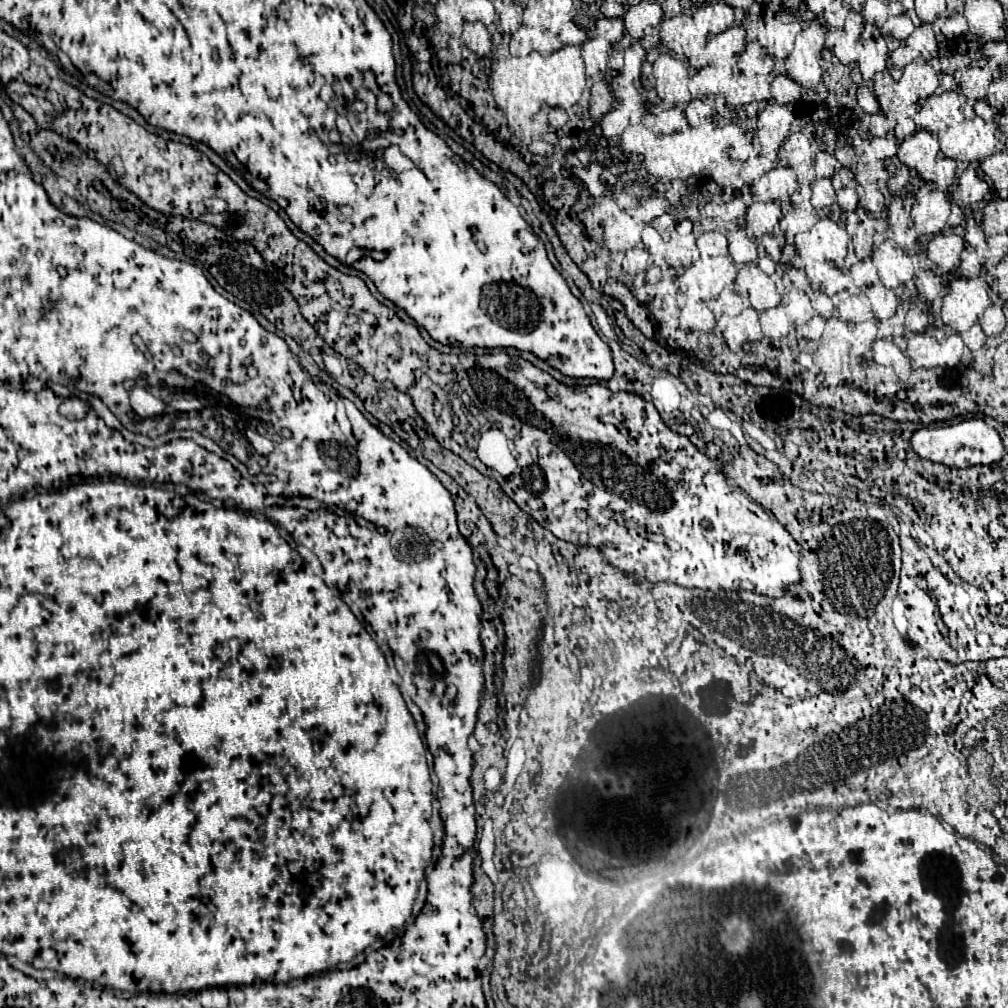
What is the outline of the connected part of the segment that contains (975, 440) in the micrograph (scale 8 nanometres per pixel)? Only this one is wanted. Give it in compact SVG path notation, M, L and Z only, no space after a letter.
M970 419L970 421L960 421L956 425L944 425L944 427L934 427L934 429L918 429L912 439L910 439L912 449L922 457L930 459L934 463L942 463L948 467L958 467L966 469L972 465L990 465L998 463L1004 455L1004 445L996 429L988 427L982 419Z

